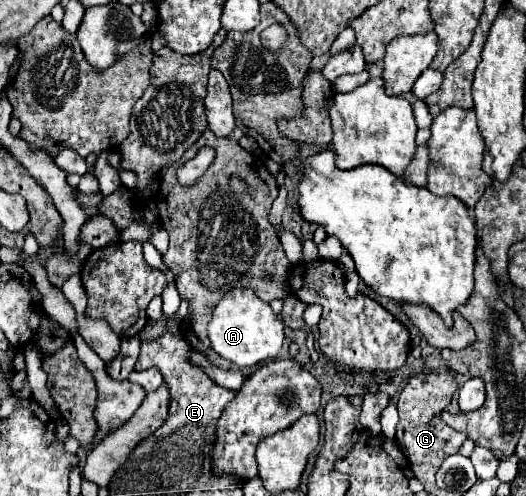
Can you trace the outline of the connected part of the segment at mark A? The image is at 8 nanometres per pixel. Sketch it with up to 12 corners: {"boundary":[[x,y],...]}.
{"boundary":[[251,289],[213,307],[211,347],[239,369],[275,359],[283,321]]}

